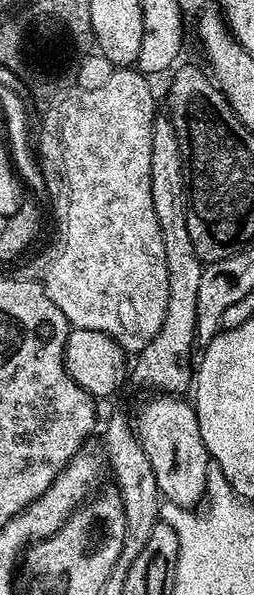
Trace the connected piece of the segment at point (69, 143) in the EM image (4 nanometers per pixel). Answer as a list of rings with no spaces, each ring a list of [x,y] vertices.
[[[121,66],[103,82],[96,90],[84,90],[79,94],[71,94],[58,101],[48,115],[48,127],[57,131],[57,144],[61,147],[61,172],[65,175],[65,217],[61,220],[61,245],[45,272],[43,283],[45,293],[63,310],[63,318],[73,328],[83,330],[99,330],[99,334],[107,334],[126,353],[136,354],[144,350],[159,334],[159,326],[163,326],[163,318],[167,314],[167,254],[163,250],[163,234],[159,230],[159,222],[155,218],[155,206],[151,202],[151,130],[155,119],[153,112],[153,88],[150,77],[138,72],[136,67]]]

